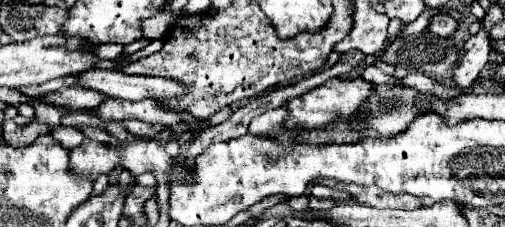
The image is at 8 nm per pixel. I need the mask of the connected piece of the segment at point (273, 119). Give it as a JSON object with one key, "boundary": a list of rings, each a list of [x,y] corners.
{"boundary":[[[283,107],[279,109],[273,109],[273,111],[267,111],[259,117],[255,117],[249,125],[249,133],[253,135],[273,135],[273,133],[281,133],[285,131],[283,127],[283,121],[285,121],[287,113]]]}

